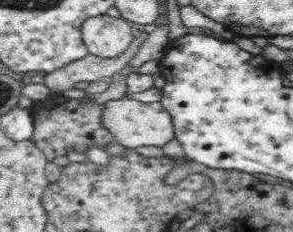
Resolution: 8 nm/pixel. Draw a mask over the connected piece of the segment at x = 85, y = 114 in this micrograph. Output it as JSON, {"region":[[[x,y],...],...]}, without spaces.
{"region":[[[52,92],[44,99],[33,100],[29,112],[33,120],[32,135],[29,142],[43,152],[45,161],[50,162],[57,157],[65,157],[69,151],[87,153],[91,148],[104,150],[107,145],[115,141],[115,136],[104,124],[106,103],[97,103],[95,95],[86,94],[85,97],[73,99],[63,96],[61,92]]]}

